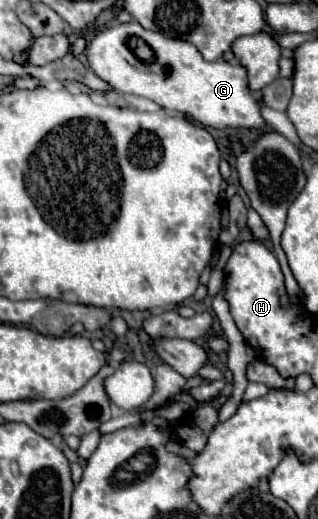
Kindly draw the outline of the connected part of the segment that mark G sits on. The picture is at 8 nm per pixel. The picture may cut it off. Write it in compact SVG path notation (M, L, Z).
M137 21L103 29L87 47L87 61L97 77L113 89L155 101L163 109L191 115L203 127L213 129L265 129L261 101L249 91L243 65L205 61L195 45L145 31Z

